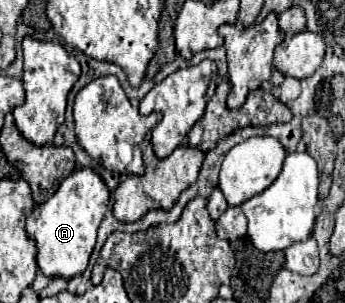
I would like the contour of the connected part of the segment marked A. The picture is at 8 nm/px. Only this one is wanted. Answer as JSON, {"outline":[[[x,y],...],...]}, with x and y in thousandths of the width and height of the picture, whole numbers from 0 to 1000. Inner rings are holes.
{"outline":[[[258,551],[217,558],[188,584],[148,657],[107,677],[78,716],[78,776],[107,802],[107,875],[136,914],[217,914],[252,888],[275,815],[287,736],[310,696],[316,624],[299,584]]]}

